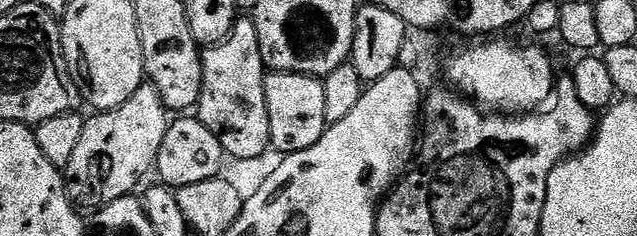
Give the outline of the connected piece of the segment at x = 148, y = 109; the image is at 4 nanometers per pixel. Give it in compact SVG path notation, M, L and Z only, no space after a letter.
M142 84L135 92L135 96L131 96L131 100L127 100L127 104L114 110L94 113L92 116L86 117L83 137L79 140L74 155L71 156L71 164L64 167L63 173L67 183L69 201L82 211L96 212L115 200L130 197L136 191L133 189L140 184L141 177L152 166L158 165L159 147L163 144L163 136L167 136L171 114L165 109L156 88L151 84Z

